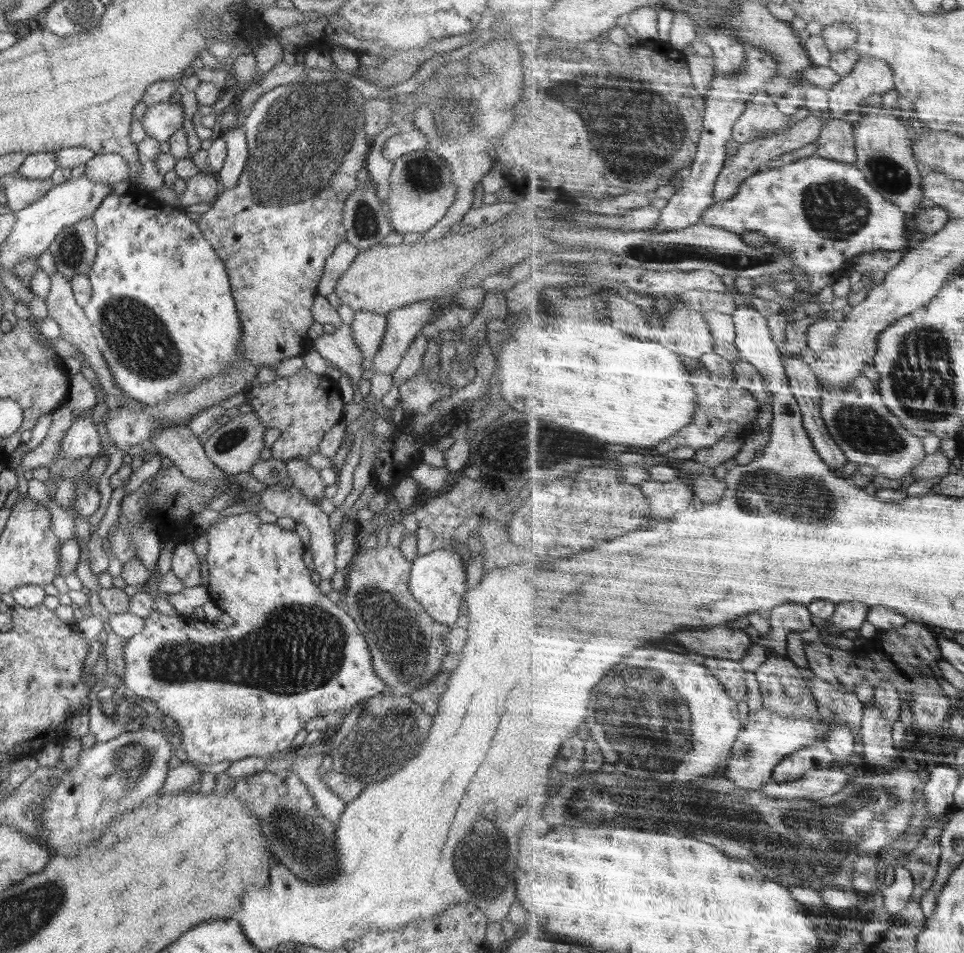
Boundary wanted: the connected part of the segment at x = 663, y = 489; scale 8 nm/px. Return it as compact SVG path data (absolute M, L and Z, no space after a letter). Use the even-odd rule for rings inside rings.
M684 475L670 482L648 480L640 486L650 498L650 506L654 510L654 525L691 508L692 501L697 496L692 482Z

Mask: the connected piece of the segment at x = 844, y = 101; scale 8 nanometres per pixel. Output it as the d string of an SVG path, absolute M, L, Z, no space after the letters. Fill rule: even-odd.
M870 56L862 57L858 66L848 76L843 77L842 82L831 88L830 102L832 109L830 109L829 116L832 119L844 120L849 112L857 110L856 106L865 104L865 100L869 96L874 96L874 94L883 95L886 92L892 92L894 89L896 89L896 72L892 70L890 62Z

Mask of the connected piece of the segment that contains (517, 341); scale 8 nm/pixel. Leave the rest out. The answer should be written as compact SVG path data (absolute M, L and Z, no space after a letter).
M560 322L560 324L548 324L548 326L542 326L542 324L524 324L522 328L518 328L514 332L514 336L507 339L507 342L503 343L502 354L498 356L498 374L500 374L500 392L504 394L504 398L508 400L508 404L520 412L526 412L526 414L532 414L532 416L544 416L544 418L550 418L552 422L558 422L560 426L566 426L566 428L574 428L574 430L580 430L580 432L586 432L590 436L601 439L602 441L622 444L630 447L641 448L655 448L661 445L662 442L669 441L676 433L680 433L686 426L690 426L694 422L694 416L698 412L698 391L694 384L691 382L691 371L682 356L678 351L671 350L667 345L661 344L658 340L642 339L636 336L627 334L625 331L614 328L614 325L608 326L608 324L576 324L576 322Z

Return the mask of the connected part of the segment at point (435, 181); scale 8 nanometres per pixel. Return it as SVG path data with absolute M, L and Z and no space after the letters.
M427 149L407 152L393 163L385 207L393 232L405 235L430 230L446 216L458 192L450 165L446 159L438 156L438 153Z

